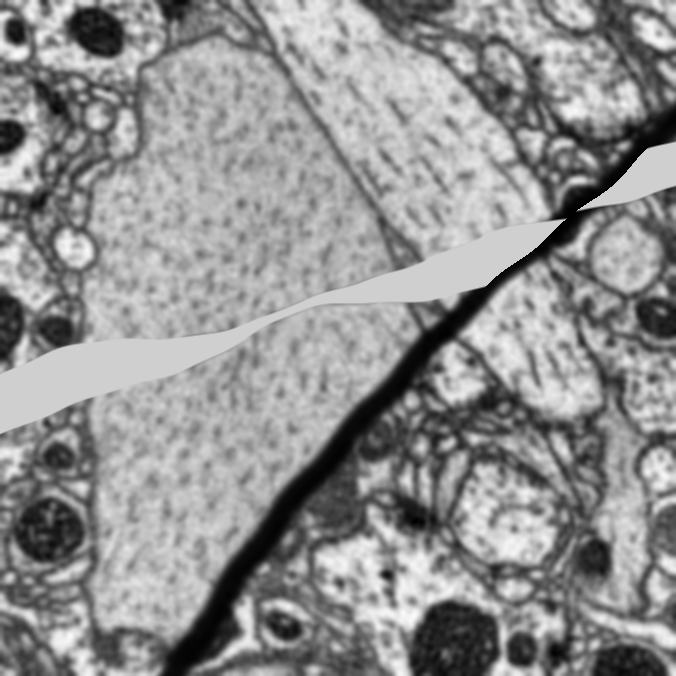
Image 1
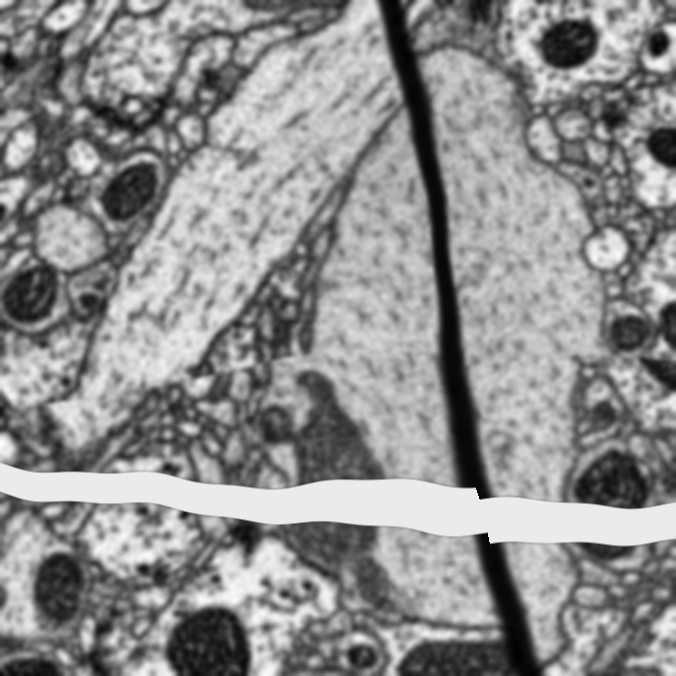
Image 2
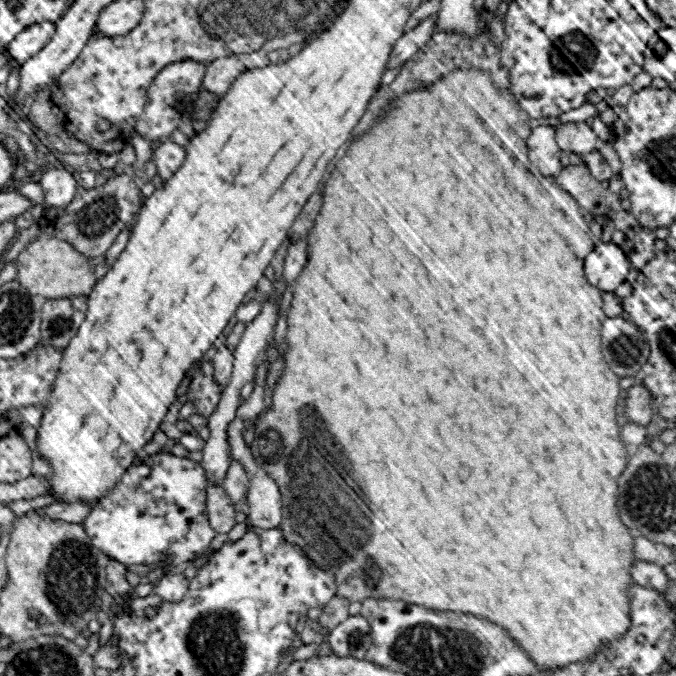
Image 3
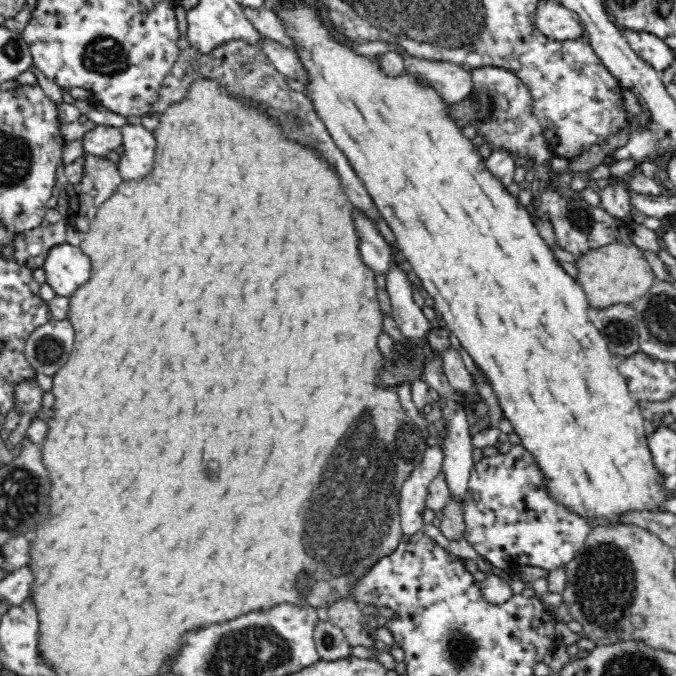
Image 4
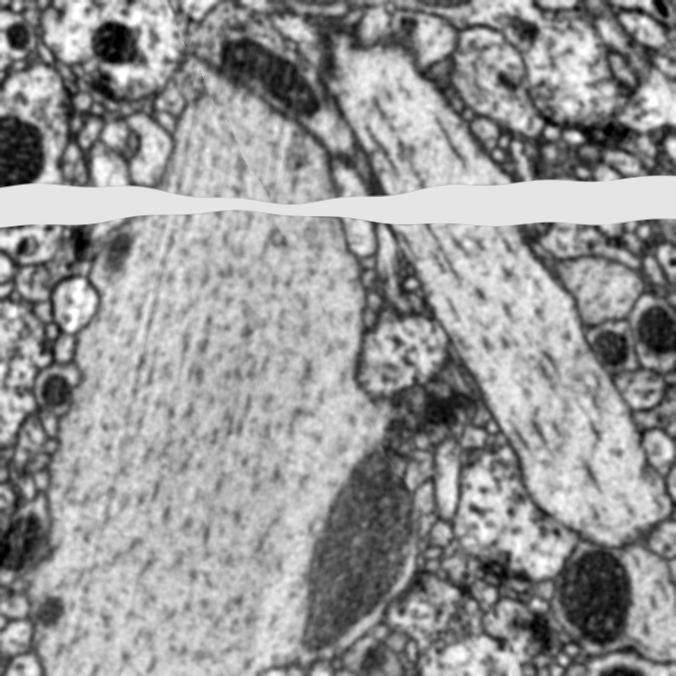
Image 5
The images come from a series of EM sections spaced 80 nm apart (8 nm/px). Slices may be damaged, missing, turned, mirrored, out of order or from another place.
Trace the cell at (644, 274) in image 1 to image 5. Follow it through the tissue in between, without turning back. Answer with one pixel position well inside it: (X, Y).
(603, 291)

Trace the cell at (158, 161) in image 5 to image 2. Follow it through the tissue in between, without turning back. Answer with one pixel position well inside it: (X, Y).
(542, 139)

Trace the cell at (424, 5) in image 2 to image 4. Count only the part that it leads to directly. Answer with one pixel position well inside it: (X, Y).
(287, 62)

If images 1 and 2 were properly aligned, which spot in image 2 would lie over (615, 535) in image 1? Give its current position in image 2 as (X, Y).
(38, 550)

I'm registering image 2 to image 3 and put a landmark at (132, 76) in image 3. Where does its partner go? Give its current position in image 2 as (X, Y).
(161, 58)

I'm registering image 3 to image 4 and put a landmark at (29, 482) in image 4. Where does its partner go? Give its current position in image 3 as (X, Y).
(646, 482)

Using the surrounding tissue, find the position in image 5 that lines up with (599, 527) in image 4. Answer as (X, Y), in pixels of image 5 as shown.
(590, 533)

